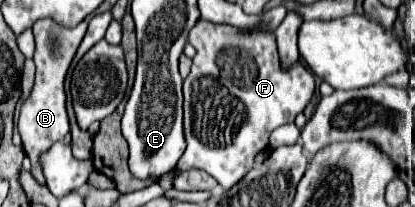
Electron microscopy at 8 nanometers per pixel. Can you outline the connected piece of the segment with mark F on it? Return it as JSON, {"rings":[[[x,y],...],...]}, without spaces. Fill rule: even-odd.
{"rings":[[[198,20],[196,26],[190,30],[188,42],[196,48],[190,74],[184,80],[184,136],[188,146],[176,168],[160,176],[157,183],[166,191],[172,188],[172,180],[180,172],[202,168],[210,176],[214,176],[222,188],[232,188],[232,184],[242,180],[242,176],[252,168],[256,152],[268,146],[270,132],[282,124],[294,122],[296,114],[306,108],[306,104],[314,96],[314,76],[302,62],[296,62],[288,72],[280,72],[276,38],[272,32],[238,34],[238,30],[232,26],[208,24],[206,20]]]}

